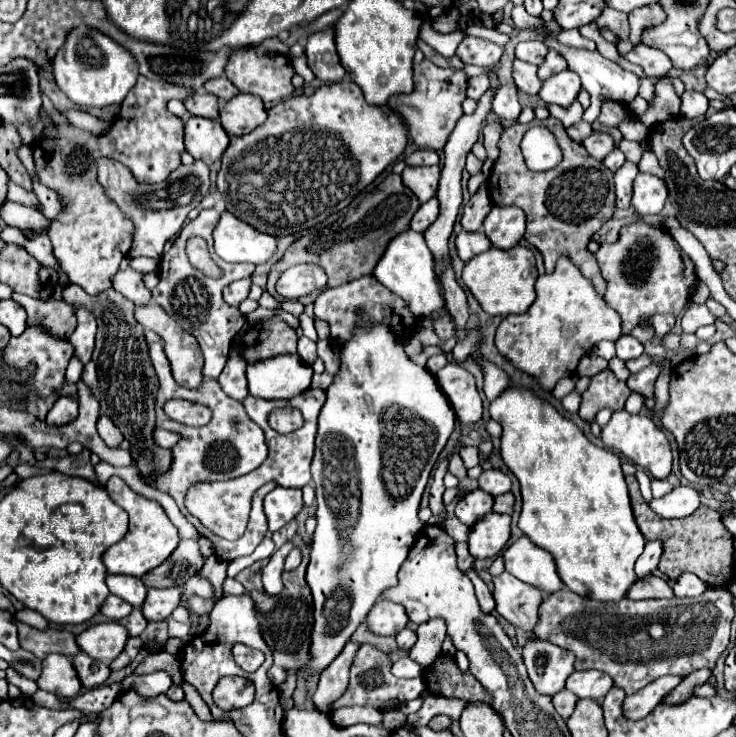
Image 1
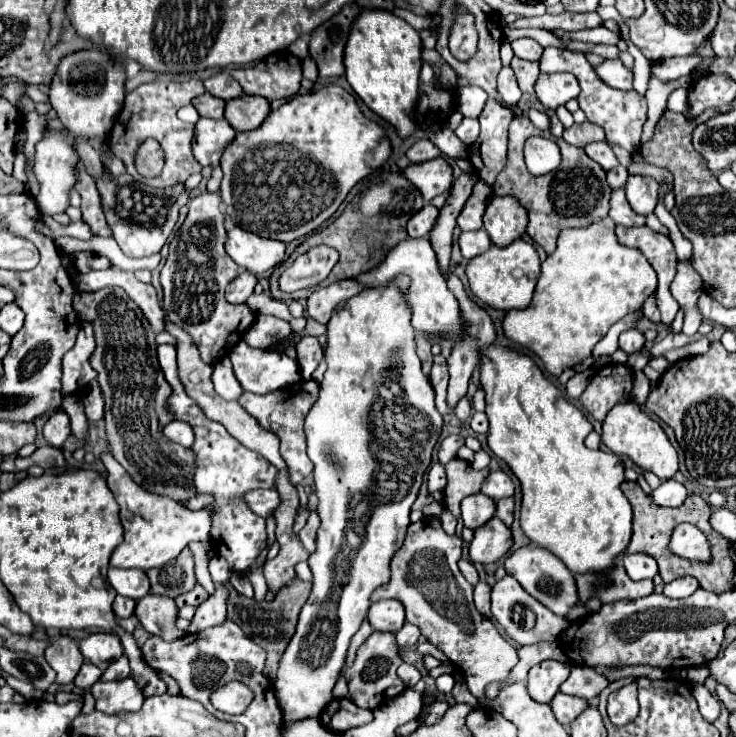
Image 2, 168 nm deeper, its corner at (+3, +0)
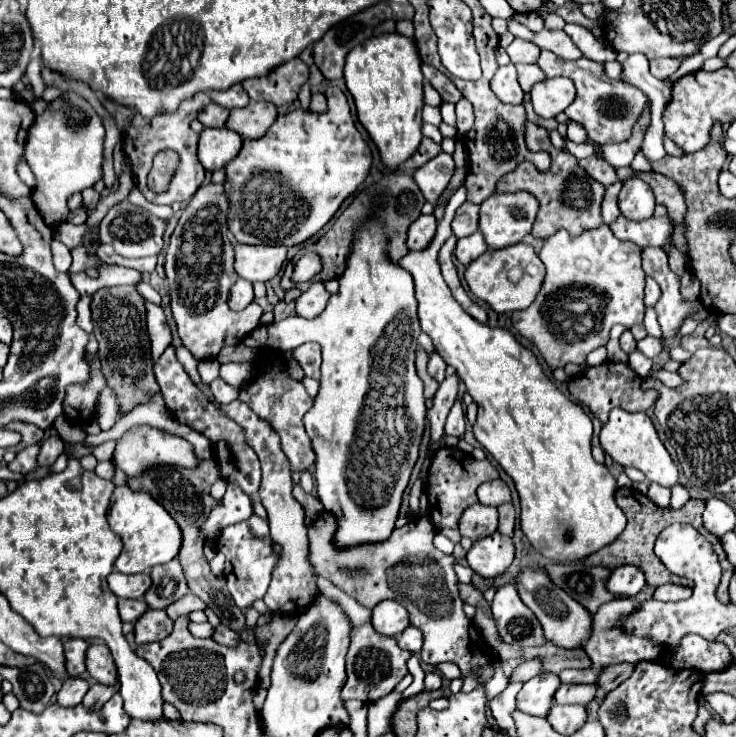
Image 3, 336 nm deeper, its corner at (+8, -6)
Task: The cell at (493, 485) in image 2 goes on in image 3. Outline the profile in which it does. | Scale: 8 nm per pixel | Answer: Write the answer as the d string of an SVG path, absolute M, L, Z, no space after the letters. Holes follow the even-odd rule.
M502 479L488 481L478 487L478 501L484 505L492 505L492 507L510 503L510 489Z

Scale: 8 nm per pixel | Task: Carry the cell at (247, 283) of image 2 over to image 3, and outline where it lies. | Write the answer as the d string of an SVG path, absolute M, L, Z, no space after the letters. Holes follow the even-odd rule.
M238 279L232 289L230 289L230 299L228 299L228 305L232 311L240 311L244 307L248 307L254 299L254 293L252 293L252 283L244 281L244 279Z

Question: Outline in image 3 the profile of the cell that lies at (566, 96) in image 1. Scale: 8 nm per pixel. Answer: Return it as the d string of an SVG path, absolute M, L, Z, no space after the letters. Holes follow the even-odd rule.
M552 77L536 83L530 91L530 97L534 111L540 117L550 119L562 113L574 101L576 89L568 77Z

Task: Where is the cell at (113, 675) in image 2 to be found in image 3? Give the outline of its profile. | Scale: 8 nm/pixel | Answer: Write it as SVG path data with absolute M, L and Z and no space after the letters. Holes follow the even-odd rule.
M92 683L86 697L84 697L84 705L86 707L100 707L104 701L108 701L114 693L118 693L120 685L102 685L102 683Z

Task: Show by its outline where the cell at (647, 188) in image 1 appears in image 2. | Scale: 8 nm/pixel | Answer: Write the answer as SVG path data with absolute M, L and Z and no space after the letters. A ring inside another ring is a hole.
M629 175L627 185L625 185L625 195L631 209L639 215L653 213L657 205L657 189L659 189L657 181L645 175Z

